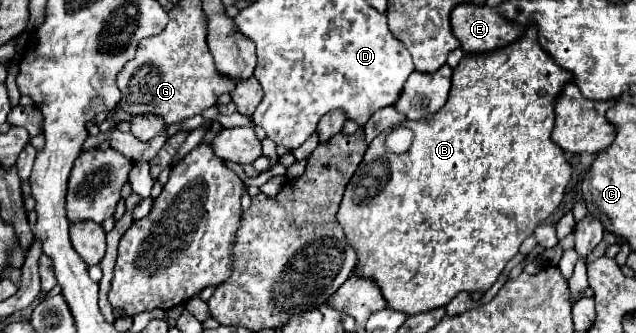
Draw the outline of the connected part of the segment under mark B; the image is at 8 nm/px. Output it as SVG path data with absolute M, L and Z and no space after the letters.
M529 27L519 41L515 41L503 49L497 49L487 55L465 55L461 59L461 63L453 69L453 85L451 85L451 93L449 93L449 99L443 105L443 109L427 119L417 119L417 121L407 119L405 123L401 123L403 127L409 127L415 131L413 145L407 153L403 153L403 155L387 153L385 151L385 133L375 137L375 141L369 145L367 153L359 165L359 173L353 173L351 181L345 187L345 195L343 195L343 201L337 211L337 221L345 231L347 243L357 253L357 267L355 267L357 275L369 277L377 283L389 309L401 311L405 315L417 315L417 313L433 311L437 307L445 307L461 291L467 291L469 295L485 293L499 279L505 265L517 255L519 245L533 233L533 229L539 223L543 223L557 209L571 179L572 168L565 161L561 147L551 141L551 131L553 131L553 123L555 123L553 107L555 107L557 95L565 87L565 83L569 83L571 79L573 77L565 69L555 65L555 61L541 49L535 29Z

